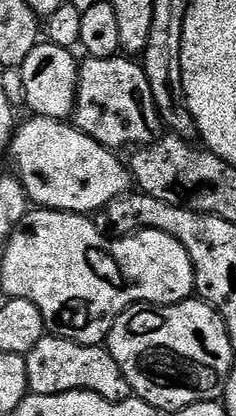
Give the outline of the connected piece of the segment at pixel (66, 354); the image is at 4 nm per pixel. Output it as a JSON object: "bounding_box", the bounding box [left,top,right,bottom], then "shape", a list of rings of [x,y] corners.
{"bounding_box":[23,334,130,400],"shape":[[[46,334],[30,350],[28,356],[23,357],[26,378],[28,379],[28,392],[34,396],[53,396],[54,394],[66,394],[74,390],[90,390],[94,394],[102,394],[107,400],[127,400],[130,389],[126,382],[126,374],[122,374],[122,366],[114,358],[111,347],[99,344],[83,344],[74,338],[66,338],[55,334]]]}

